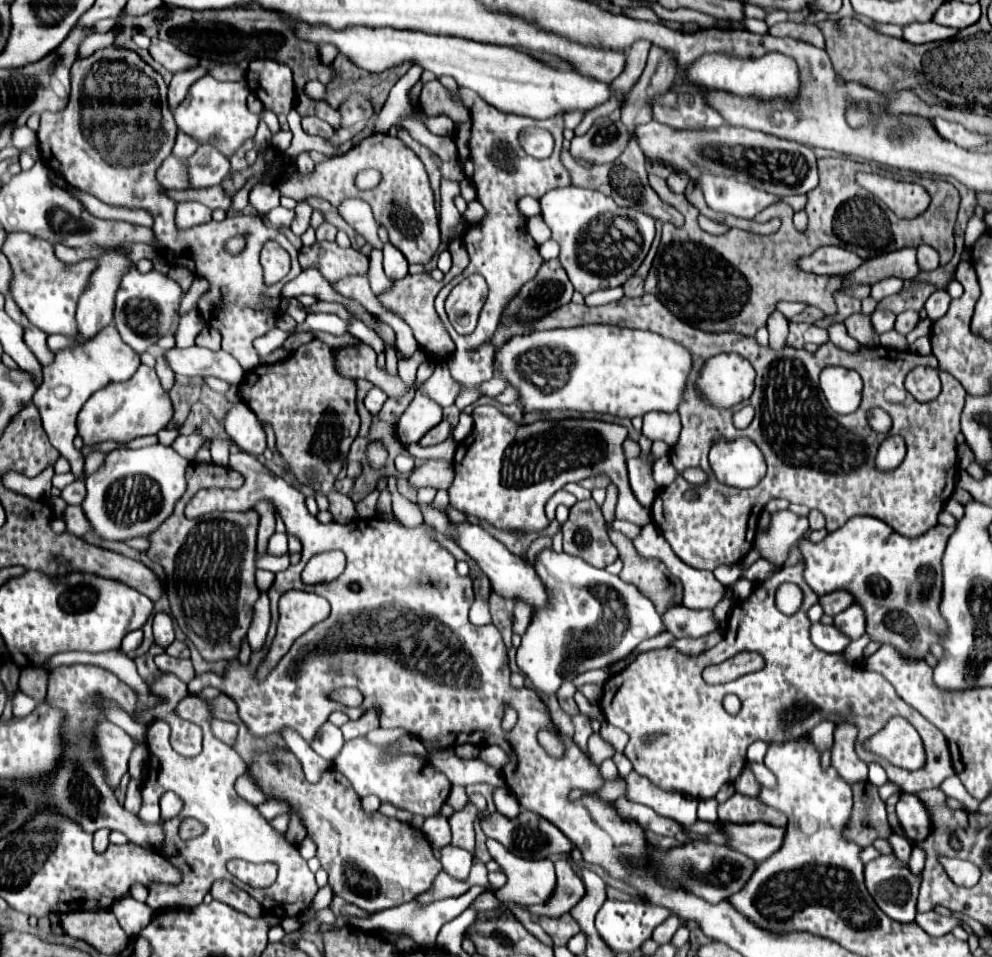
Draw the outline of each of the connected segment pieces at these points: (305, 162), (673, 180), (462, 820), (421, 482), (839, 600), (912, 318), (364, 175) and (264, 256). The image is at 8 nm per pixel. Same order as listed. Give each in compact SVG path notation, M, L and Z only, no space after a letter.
M305 151L296 158L296 166L300 173L307 174L314 170L315 163L309 157L309 153Z
M672 173L666 181L668 181L668 187L672 189L672 193L682 195L686 191L686 185L688 185L690 177L686 177L686 173Z
M466 803L464 809L456 811L448 823L450 823L450 831L452 831L452 841L450 845L454 847L462 847L468 849L470 853L474 851L474 821L478 819L478 807L474 803Z
M426 461L422 467L414 469L408 477L408 483L416 489L434 487L434 489L448 489L452 485L454 471L450 463L444 461Z
M844 589L832 591L832 593L824 595L824 597L820 597L820 605L824 607L824 613L828 613L832 617L842 613L844 609L848 609L852 603L854 603L854 597L848 591L844 591Z
M904 311L904 313L898 315L894 329L896 329L900 335L908 335L908 333L918 325L918 321L920 321L920 317L918 317L916 311Z
M362 171L356 179L358 179L356 183L360 189L370 189L380 181L380 175L378 175L378 171Z
M268 241L262 247L260 263L262 263L262 269L264 269L264 283L266 285L278 283L290 271L290 255L274 241Z

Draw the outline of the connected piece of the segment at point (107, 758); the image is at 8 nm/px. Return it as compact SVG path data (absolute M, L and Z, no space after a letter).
M106 719L100 721L96 737L104 769L108 773L108 781L110 785L118 785L120 777L128 771L128 759L136 747L136 741L124 729L116 727Z

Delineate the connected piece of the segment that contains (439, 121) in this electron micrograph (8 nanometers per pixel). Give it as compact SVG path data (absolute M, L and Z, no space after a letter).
M422 115L422 117L424 117L424 123L426 123L428 131L432 131L434 135L448 135L452 131L452 127L454 127L452 119L446 117L446 115L438 115L438 117Z

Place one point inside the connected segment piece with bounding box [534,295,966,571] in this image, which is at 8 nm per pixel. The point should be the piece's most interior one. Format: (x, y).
(817, 458)

